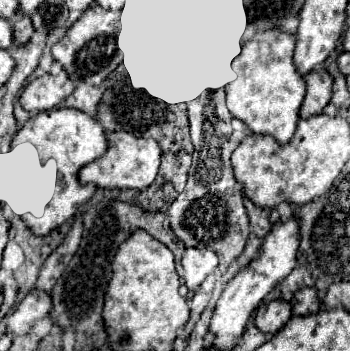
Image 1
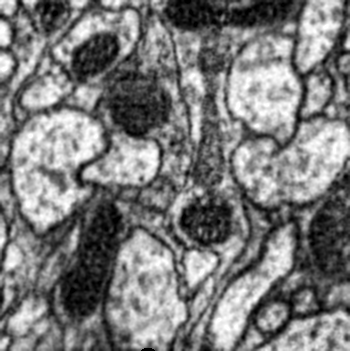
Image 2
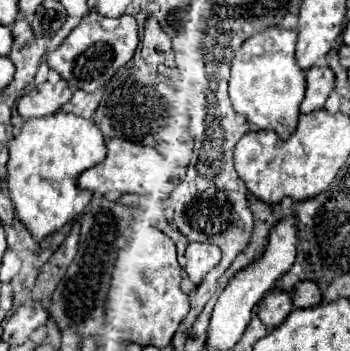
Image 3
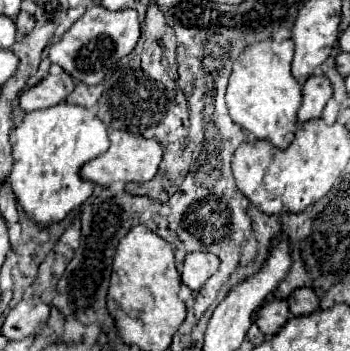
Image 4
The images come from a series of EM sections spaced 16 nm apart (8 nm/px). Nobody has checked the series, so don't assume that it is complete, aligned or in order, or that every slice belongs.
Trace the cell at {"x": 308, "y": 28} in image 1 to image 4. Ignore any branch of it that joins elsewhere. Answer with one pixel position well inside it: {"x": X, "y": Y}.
{"x": 317, "y": 27}

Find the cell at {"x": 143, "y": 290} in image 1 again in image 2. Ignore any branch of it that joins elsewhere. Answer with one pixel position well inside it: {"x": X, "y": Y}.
{"x": 143, "y": 311}

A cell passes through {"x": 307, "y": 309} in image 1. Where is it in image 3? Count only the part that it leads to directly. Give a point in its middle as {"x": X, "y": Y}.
{"x": 306, "y": 295}

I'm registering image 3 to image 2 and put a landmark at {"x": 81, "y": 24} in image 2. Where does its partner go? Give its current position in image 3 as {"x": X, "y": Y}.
{"x": 79, "y": 31}

